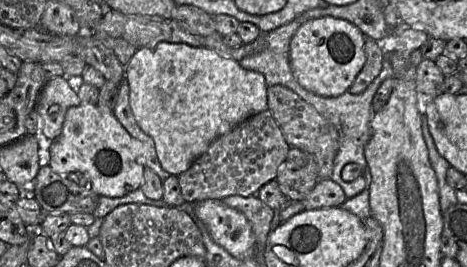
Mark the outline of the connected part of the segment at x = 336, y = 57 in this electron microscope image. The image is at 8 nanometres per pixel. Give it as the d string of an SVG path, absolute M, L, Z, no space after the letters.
M327 16L310 19L298 28L290 41L292 74L303 88L319 96L344 94L365 63L365 40L362 31L346 20Z

